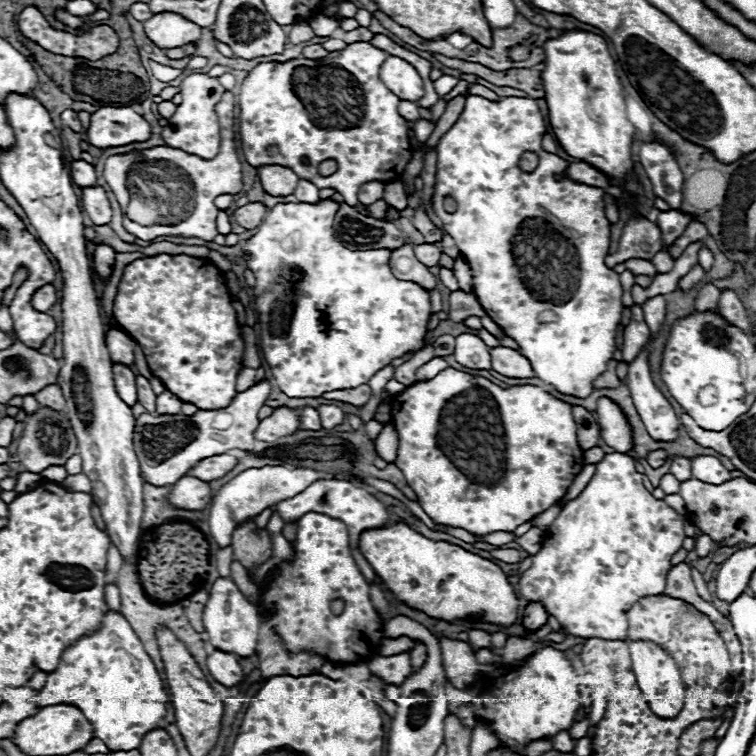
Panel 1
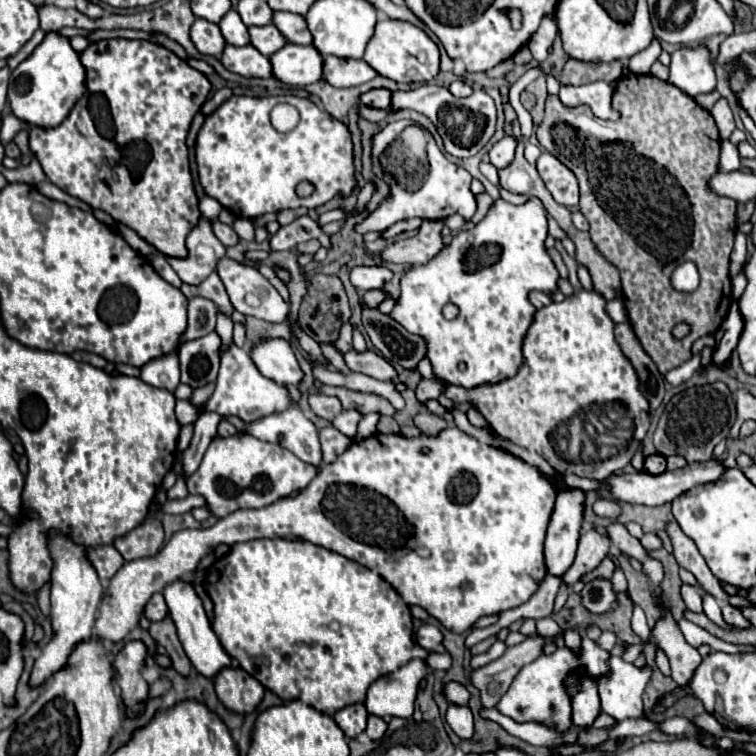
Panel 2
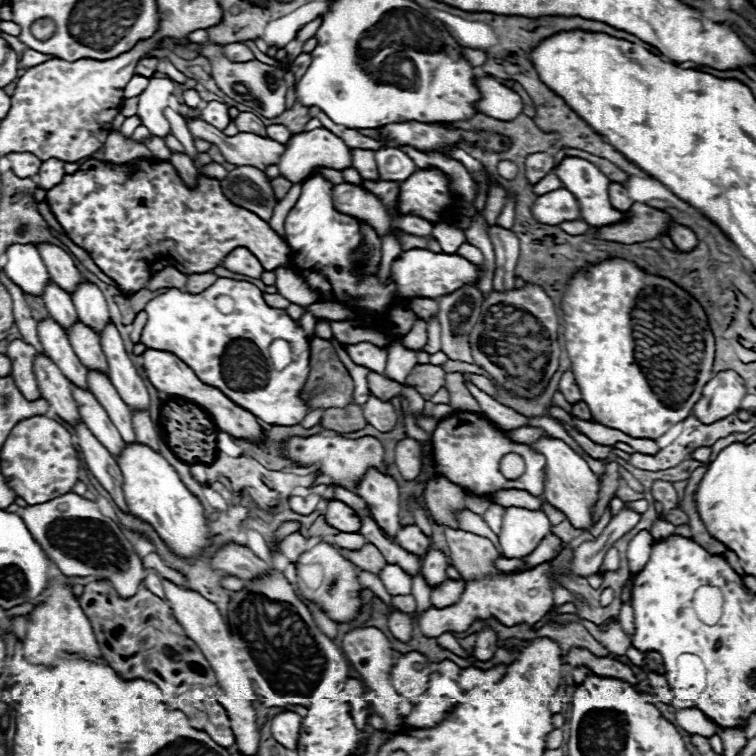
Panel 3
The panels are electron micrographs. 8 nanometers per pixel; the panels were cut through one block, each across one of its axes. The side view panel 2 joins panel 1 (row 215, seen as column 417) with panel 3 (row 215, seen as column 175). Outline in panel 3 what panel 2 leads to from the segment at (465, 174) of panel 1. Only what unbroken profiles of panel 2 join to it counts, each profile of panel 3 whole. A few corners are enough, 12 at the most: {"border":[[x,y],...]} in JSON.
{"border":[[564,188],[538,196],[532,214],[554,226],[578,220],[580,204]]}

